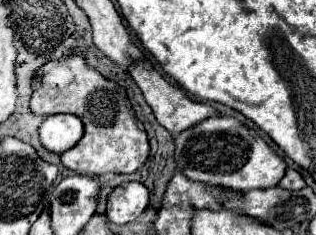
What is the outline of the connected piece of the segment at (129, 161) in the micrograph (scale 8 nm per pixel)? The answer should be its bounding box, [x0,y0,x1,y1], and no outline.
[30,53,148,175]

